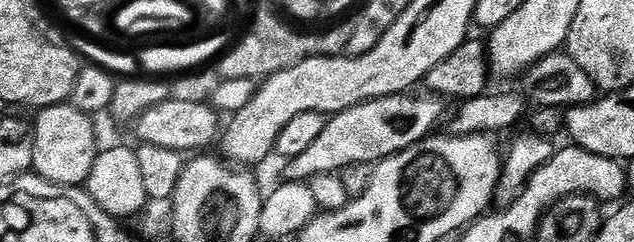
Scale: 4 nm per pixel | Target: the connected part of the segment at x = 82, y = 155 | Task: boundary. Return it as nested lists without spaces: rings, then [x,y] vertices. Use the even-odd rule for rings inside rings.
[[[70,103],[55,104],[52,108],[44,108],[35,120],[33,135],[33,162],[31,167],[34,175],[50,184],[60,186],[86,185],[89,174],[93,170],[93,162],[100,151],[101,144],[95,141],[95,128],[92,117],[86,116],[81,110],[72,108]]]

